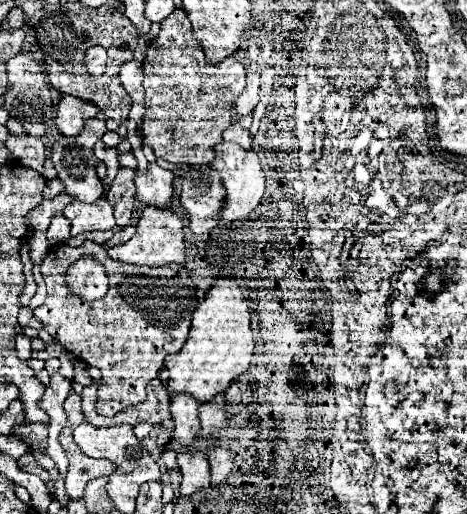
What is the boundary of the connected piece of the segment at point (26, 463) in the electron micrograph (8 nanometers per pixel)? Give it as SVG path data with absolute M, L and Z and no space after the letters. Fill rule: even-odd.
M28 451L26 455L22 455L22 457L18 459L18 467L20 467L22 471L34 472L43 481L47 481L49 479L49 473L36 463L36 459L34 459L32 451Z

